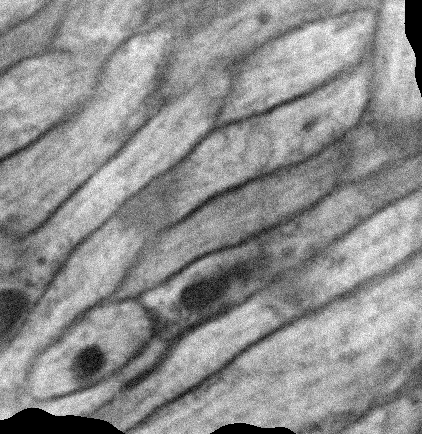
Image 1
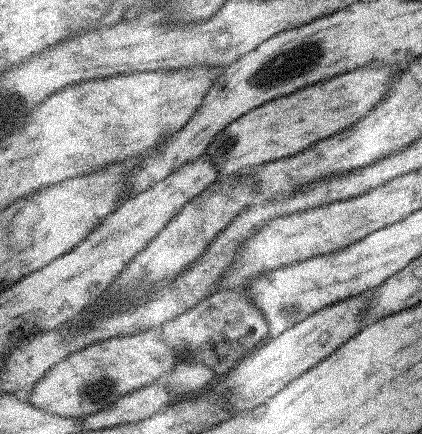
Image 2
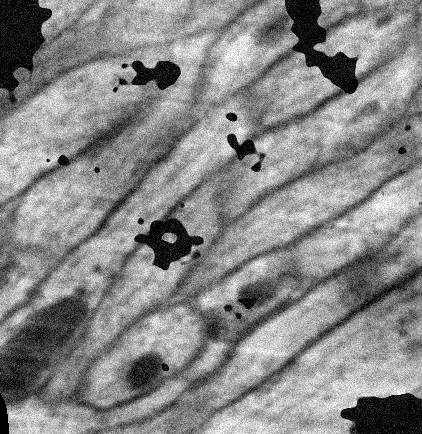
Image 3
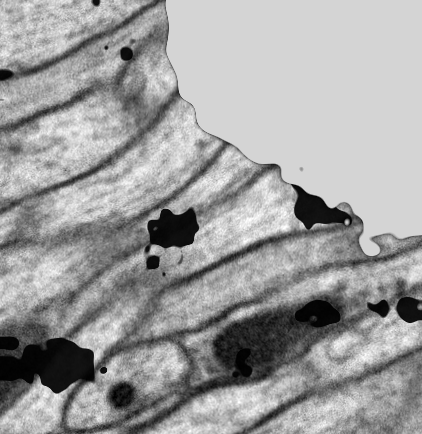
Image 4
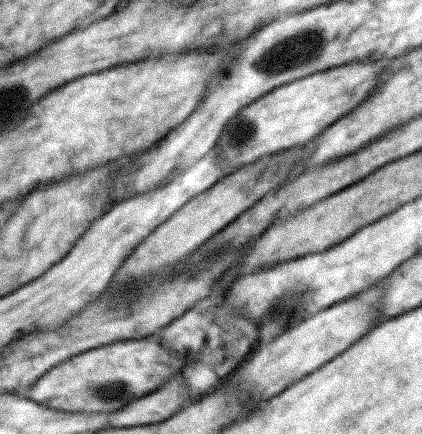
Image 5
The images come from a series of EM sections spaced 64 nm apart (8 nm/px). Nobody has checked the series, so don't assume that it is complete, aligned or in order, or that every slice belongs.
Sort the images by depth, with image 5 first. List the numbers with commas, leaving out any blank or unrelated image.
5, 2, 3, 1, 4

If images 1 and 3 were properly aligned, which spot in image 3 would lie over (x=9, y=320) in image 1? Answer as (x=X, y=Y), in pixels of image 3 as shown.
(x=67, y=329)

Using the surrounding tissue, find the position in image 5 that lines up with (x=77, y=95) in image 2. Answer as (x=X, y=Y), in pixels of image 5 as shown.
(x=76, y=89)

